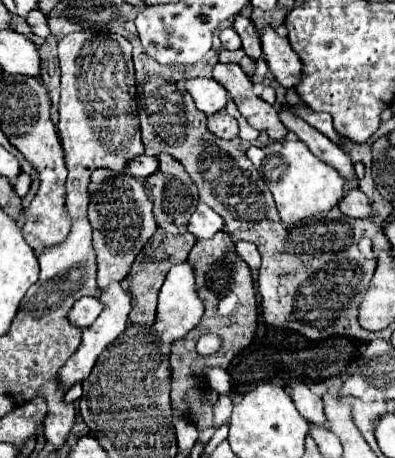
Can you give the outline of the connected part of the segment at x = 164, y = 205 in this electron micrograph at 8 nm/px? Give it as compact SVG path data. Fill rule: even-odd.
M160 153L158 163L160 163L158 173L154 173L154 177L146 177L146 181L144 181L144 189L146 189L150 201L154 203L154 217L156 217L158 229L150 237L150 241L144 245L144 249L136 257L130 273L122 281L122 287L126 289L126 293L132 299L132 311L128 317L130 323L138 323L138 325L146 325L146 327L150 327L154 323L156 301L158 301L158 293L160 293L166 273L170 271L172 265L186 261L188 251L196 243L196 237L190 231L186 231L188 219L198 205L196 185L192 183L186 169L180 165L180 161L176 161L168 153Z

